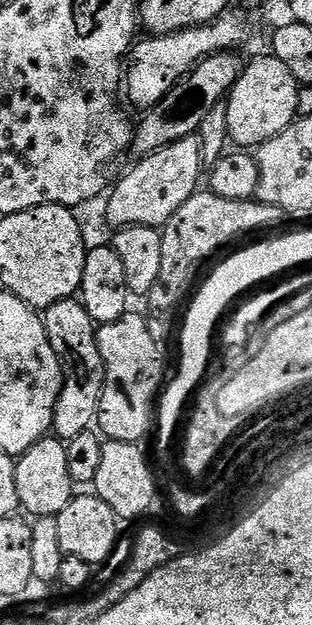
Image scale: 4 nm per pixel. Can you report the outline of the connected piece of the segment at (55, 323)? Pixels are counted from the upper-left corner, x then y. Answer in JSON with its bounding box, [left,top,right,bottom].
[42,299,105,443]

